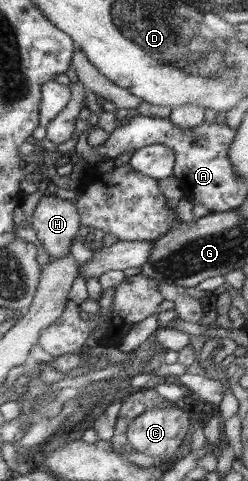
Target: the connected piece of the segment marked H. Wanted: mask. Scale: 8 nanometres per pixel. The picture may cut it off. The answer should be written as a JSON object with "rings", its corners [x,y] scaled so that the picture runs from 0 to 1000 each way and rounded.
{"rings":[[[230,399],[169,407],[121,455],[149,495],[202,530],[202,545],[282,528],[290,501],[319,493],[327,457],[286,407]]]}

